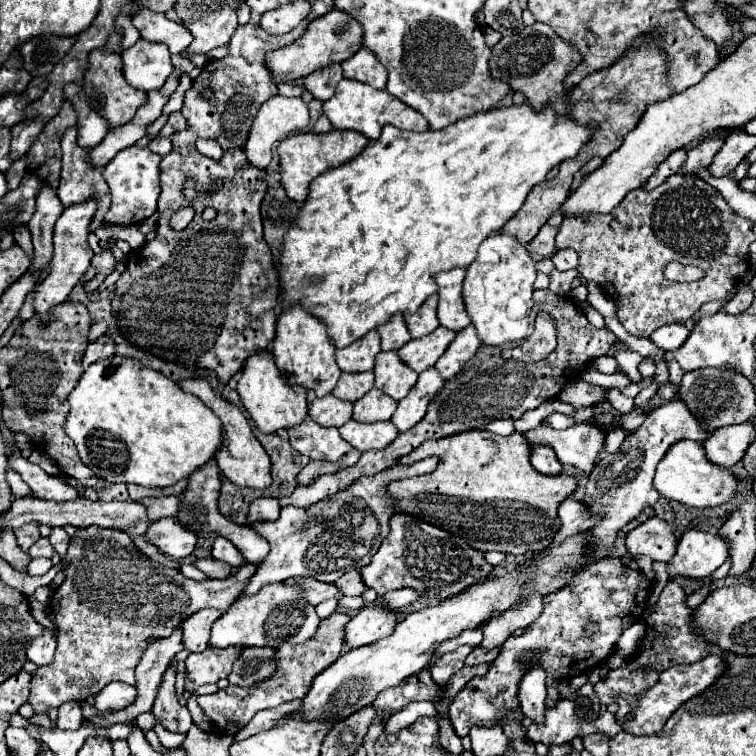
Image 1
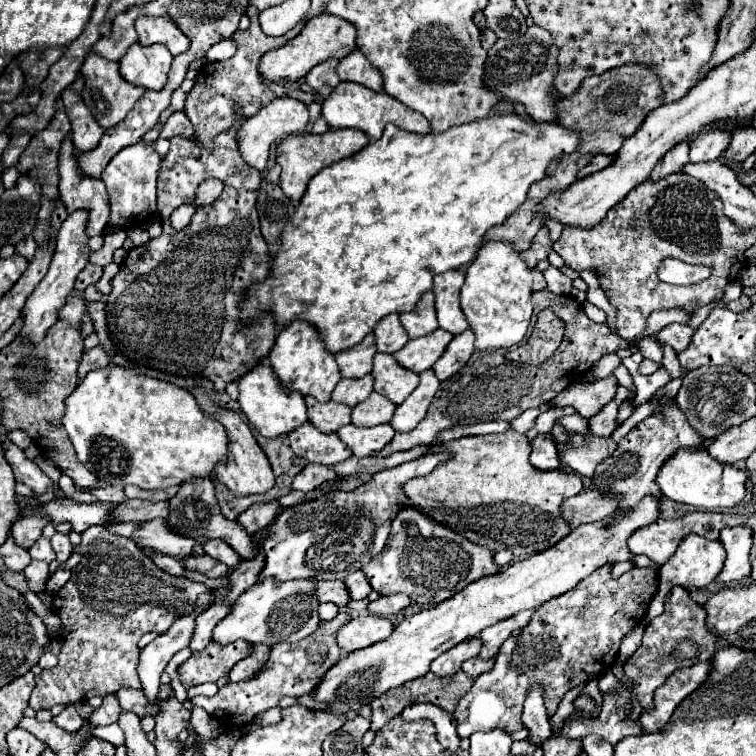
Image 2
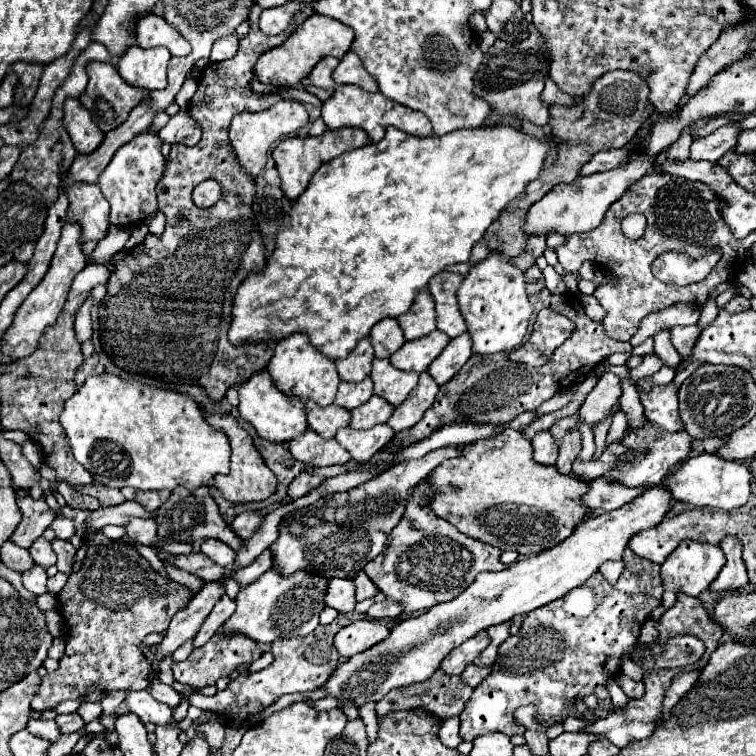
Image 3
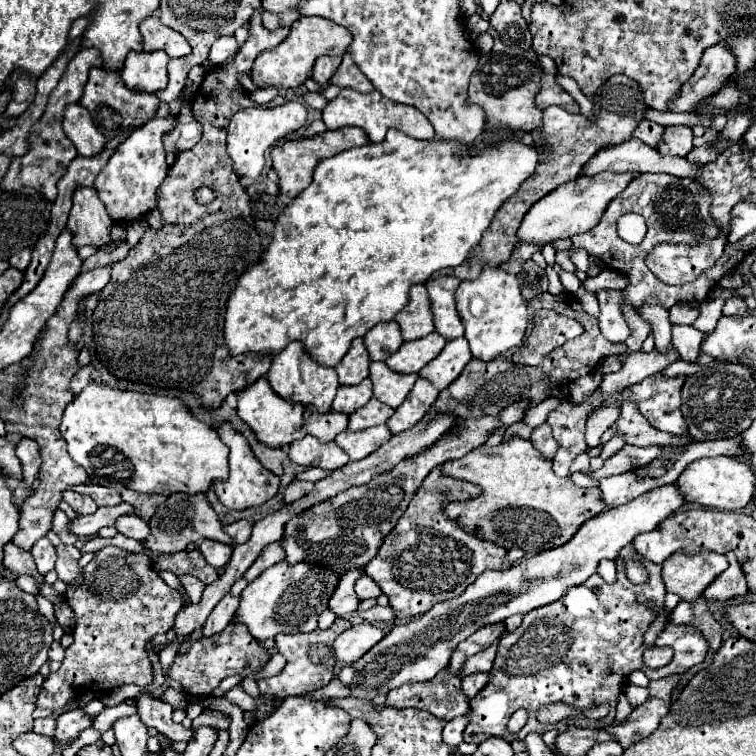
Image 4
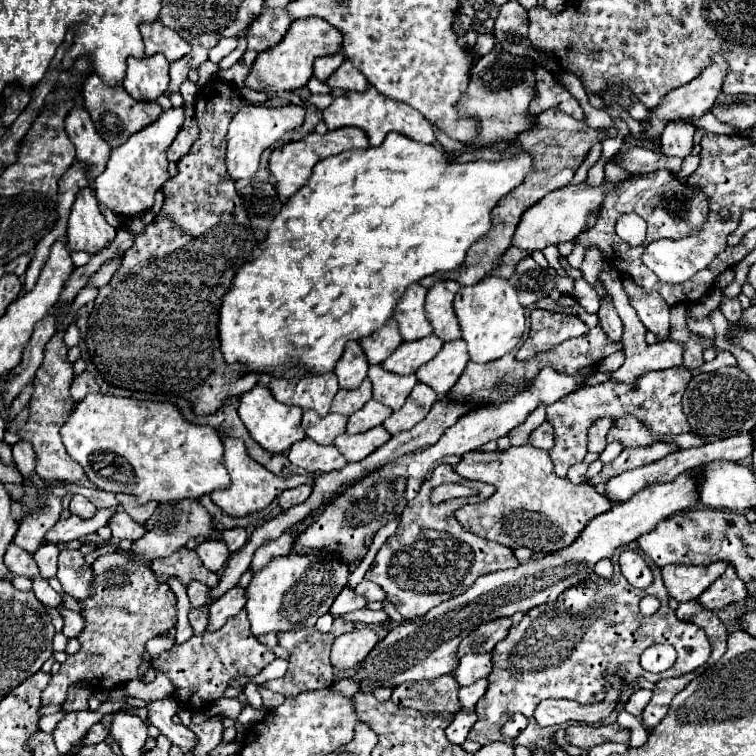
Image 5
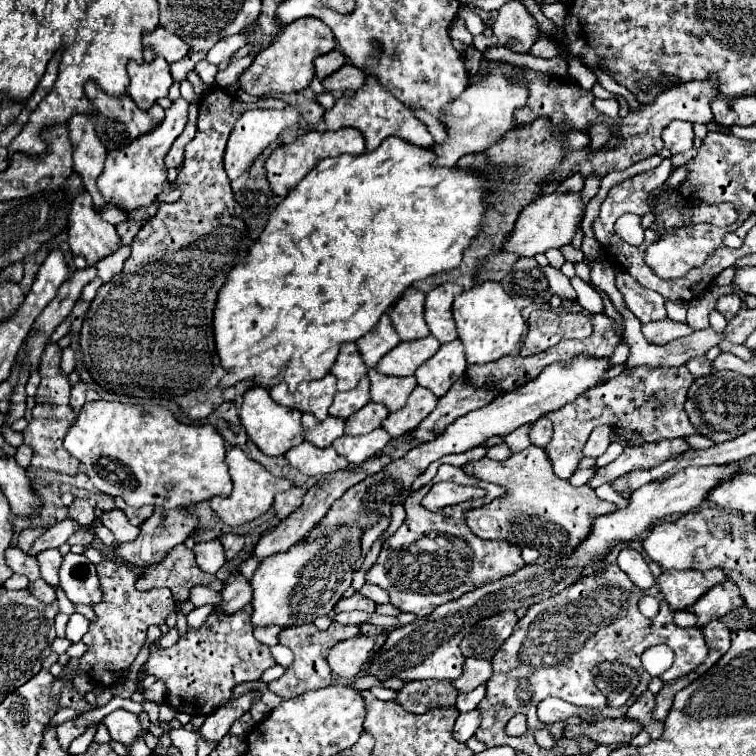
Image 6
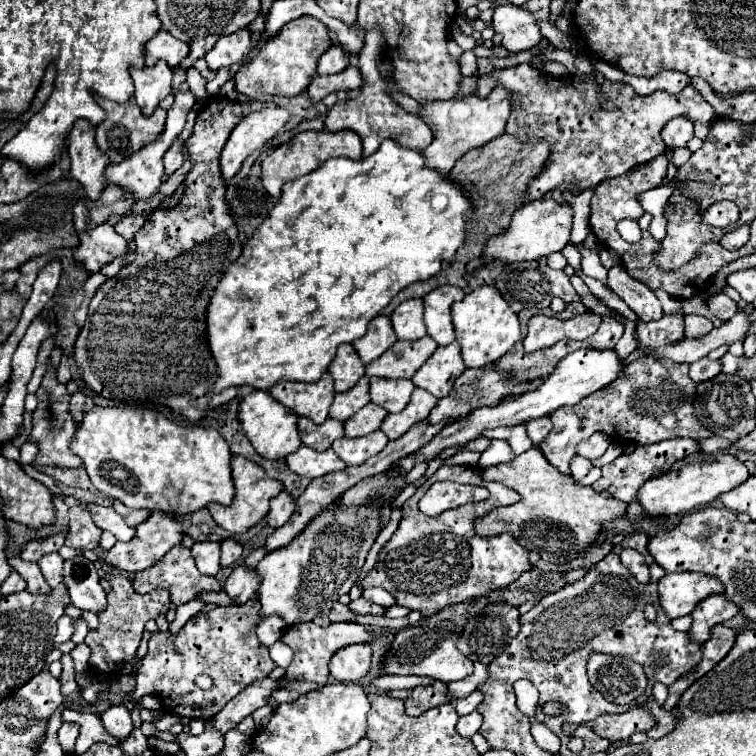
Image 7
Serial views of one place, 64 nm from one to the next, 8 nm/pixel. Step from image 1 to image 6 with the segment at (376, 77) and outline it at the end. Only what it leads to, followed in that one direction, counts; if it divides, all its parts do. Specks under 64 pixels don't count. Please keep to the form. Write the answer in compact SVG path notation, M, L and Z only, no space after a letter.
M346 62L344 64L344 68L340 68L340 70L336 70L332 76L328 76L328 78L324 78L322 80L322 84L324 84L324 88L326 90L360 90L362 86L364 86L364 82L366 82L366 74L360 70L360 68L356 68L356 66L352 66L350 62Z

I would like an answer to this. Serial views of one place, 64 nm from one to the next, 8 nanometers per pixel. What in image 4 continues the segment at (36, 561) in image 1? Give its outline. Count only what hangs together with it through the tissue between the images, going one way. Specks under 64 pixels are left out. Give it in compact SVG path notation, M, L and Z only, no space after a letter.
M18 576L16 586L18 586L20 590L28 592L28 594L34 594L34 596L40 594L40 584L38 584L36 578L32 578L32 576Z

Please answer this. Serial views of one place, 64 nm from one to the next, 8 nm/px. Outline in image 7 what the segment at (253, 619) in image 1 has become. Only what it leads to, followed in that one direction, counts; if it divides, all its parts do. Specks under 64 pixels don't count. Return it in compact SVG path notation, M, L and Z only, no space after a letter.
M334 504L324 510L318 518L314 518L308 528L294 538L286 548L274 550L262 558L262 562L256 566L256 574L262 578L258 586L258 602L260 602L260 618L270 618L270 616L280 616L286 624L302 624L310 622L320 614L328 614L332 610L332 604L338 602L342 594L348 594L364 560L374 544L378 530L380 530L380 512L370 510L370 508L360 508L356 512L334 512Z

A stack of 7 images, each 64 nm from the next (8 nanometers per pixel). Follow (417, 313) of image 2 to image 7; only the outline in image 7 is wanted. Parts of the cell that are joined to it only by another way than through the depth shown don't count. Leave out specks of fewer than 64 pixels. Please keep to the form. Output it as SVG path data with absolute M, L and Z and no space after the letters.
M410 298L404 300L394 312L392 312L392 326L398 336L398 340L418 340L426 336L426 326L422 320L422 298Z

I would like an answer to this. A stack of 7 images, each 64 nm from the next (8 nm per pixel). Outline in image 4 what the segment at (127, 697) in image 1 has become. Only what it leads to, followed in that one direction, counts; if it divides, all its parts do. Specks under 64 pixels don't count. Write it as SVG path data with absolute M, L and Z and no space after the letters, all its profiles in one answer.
M140 694L134 698L134 706L138 710L140 720L146 726L154 726L156 730L160 730L166 738L170 740L190 740L192 738L192 730L182 728L182 724L176 724L172 720L172 706L164 700L158 700L150 694Z

